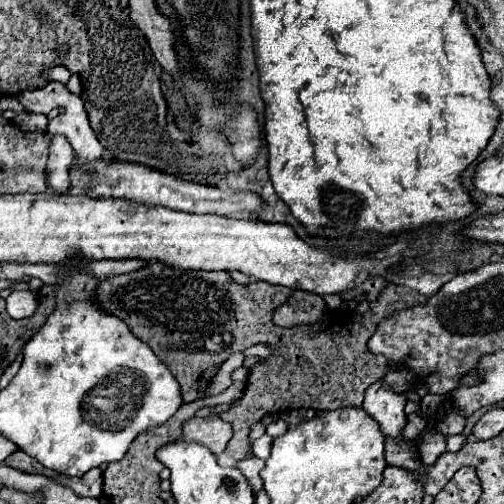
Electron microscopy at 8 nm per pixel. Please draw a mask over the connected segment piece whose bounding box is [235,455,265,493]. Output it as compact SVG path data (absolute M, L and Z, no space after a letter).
M249 455L247 459L237 461L235 467L247 477L247 481L249 481L253 493L257 493L257 491L263 489L263 481L261 481L261 477L259 477L259 471L265 467L265 461L263 461L263 459L257 459L257 457Z

